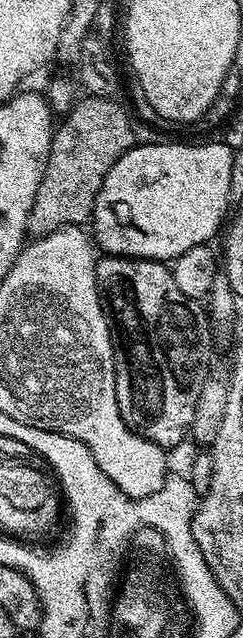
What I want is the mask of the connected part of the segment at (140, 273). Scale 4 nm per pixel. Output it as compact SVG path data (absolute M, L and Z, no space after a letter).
M103 256L96 261L95 279L97 280L97 292L103 305L103 313L107 315L107 320L111 328L111 342L115 345L115 383L117 384L117 406L121 412L121 420L135 434L139 434L145 440L164 448L179 446L191 433L193 424L193 412L197 412L197 400L201 396L201 388L209 381L207 369L211 366L211 334L213 327L210 317L202 301L185 296L181 288L177 288L177 280L173 280L171 266L152 262L150 258L120 258L118 256Z

